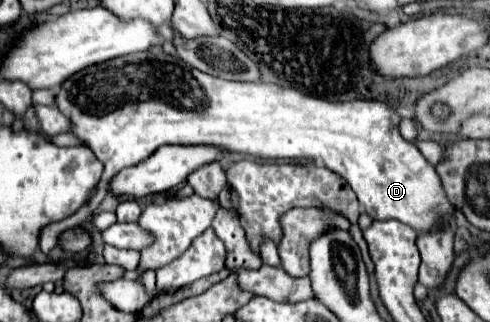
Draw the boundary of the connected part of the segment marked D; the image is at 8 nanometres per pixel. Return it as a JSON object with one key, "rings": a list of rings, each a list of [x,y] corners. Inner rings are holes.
{"rings":[[[157,51],[157,53],[133,53],[133,55],[125,55],[125,57],[117,57],[117,59],[109,59],[105,63],[97,63],[97,65],[91,65],[91,67],[85,67],[83,71],[71,75],[69,79],[65,79],[59,87],[59,91],[55,93],[55,107],[71,121],[71,133],[85,145],[89,147],[97,159],[103,163],[105,171],[101,175],[101,181],[97,185],[97,191],[93,195],[93,199],[97,201],[103,201],[105,195],[107,195],[107,189],[109,189],[109,183],[111,179],[125,167],[131,167],[131,165],[139,165],[143,159],[147,159],[155,149],[159,149],[161,145],[199,145],[199,143],[205,143],[205,145],[217,145],[217,147],[225,147],[233,153],[247,153],[247,155],[257,155],[257,157],[265,157],[265,159],[297,159],[297,161],[313,161],[313,163],[319,163],[327,169],[331,169],[333,173],[341,175],[349,185],[351,189],[355,191],[357,199],[359,199],[359,205],[361,205],[361,211],[365,211],[369,217],[373,219],[397,219],[409,227],[413,227],[417,233],[421,231],[429,231],[429,229],[435,229],[437,225],[441,225],[447,217],[453,215],[453,205],[447,201],[445,197],[445,191],[443,191],[443,185],[441,185],[441,179],[437,175],[437,171],[427,163],[427,159],[421,155],[421,151],[417,149],[415,143],[409,143],[401,137],[399,133],[399,121],[401,117],[397,115],[397,111],[383,103],[383,101],[351,101],[351,103],[329,103],[325,99],[317,99],[317,97],[311,97],[311,95],[305,95],[305,93],[299,93],[297,89],[293,87],[281,87],[281,85],[275,85],[275,83],[237,83],[237,81],[227,81],[227,79],[217,79],[213,75],[207,75],[203,71],[197,71],[193,69],[191,65],[185,65],[179,57],[171,57],[163,51]]]}

